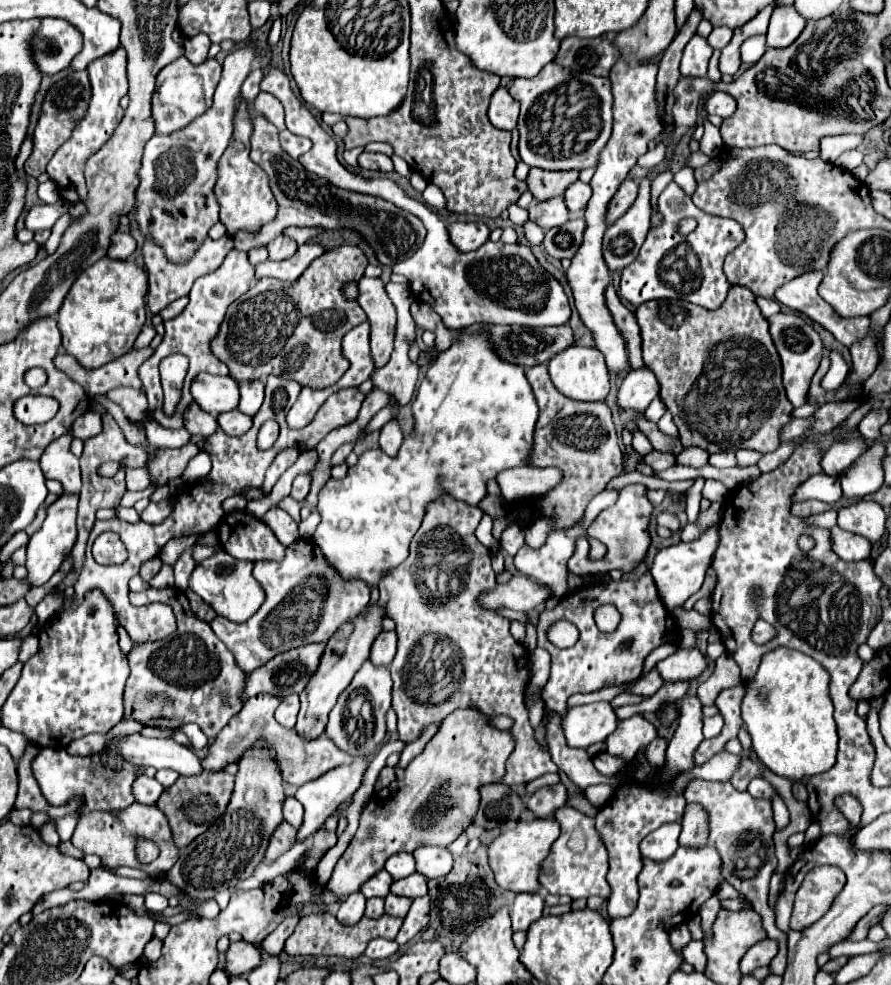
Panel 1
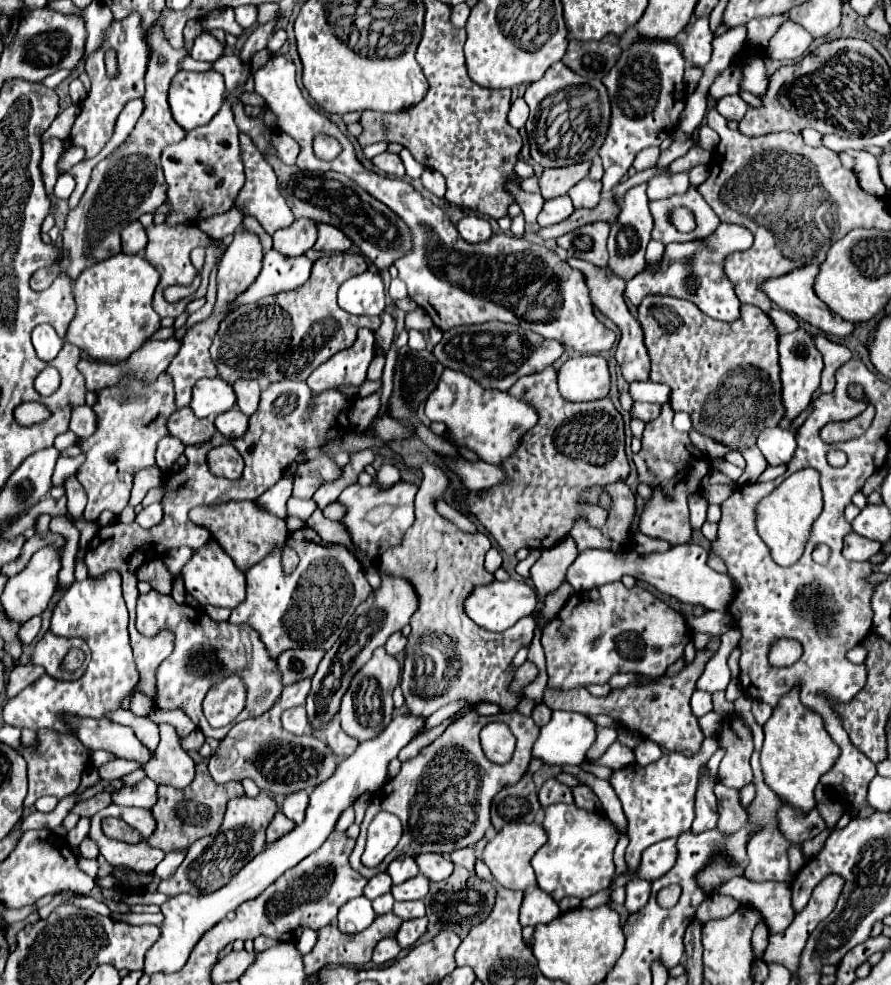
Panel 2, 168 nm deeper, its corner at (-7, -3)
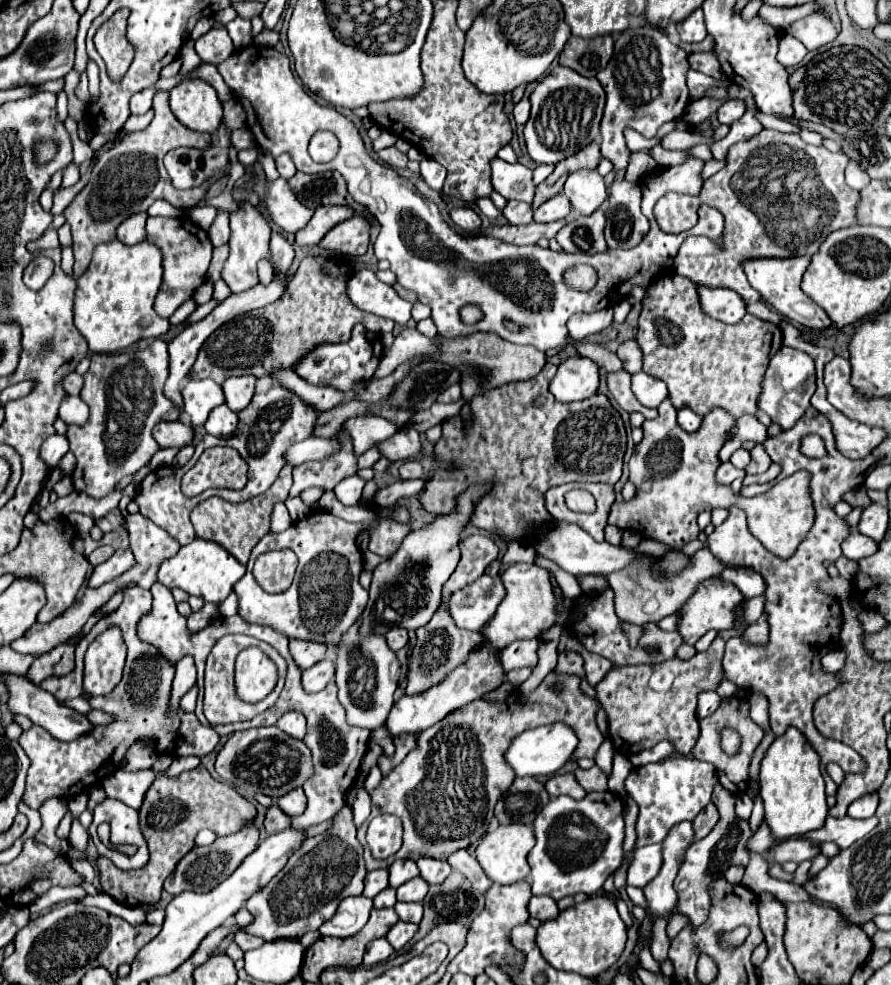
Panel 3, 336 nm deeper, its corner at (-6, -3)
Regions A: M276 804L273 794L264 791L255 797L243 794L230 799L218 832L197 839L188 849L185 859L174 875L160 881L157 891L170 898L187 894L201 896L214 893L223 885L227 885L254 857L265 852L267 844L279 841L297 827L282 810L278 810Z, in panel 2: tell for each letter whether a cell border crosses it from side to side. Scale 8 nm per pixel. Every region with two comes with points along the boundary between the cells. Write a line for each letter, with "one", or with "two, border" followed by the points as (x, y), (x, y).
A: two, border (278, 810), (265, 829), (264, 840), (267, 843)

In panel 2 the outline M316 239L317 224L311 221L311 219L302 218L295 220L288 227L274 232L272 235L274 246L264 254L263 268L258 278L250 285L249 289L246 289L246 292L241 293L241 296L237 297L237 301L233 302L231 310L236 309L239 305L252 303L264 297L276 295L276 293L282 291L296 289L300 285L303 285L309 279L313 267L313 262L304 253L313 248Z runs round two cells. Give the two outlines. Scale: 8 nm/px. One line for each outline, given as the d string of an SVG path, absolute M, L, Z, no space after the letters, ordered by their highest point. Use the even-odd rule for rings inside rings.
M298 219L272 235L273 248L286 257L300 257L313 248L317 224L311 219Z
M274 248L267 251L263 258L263 268L256 281L246 292L237 297L231 310L239 305L258 301L282 291L296 289L309 279L313 262L306 255L300 257L286 257Z

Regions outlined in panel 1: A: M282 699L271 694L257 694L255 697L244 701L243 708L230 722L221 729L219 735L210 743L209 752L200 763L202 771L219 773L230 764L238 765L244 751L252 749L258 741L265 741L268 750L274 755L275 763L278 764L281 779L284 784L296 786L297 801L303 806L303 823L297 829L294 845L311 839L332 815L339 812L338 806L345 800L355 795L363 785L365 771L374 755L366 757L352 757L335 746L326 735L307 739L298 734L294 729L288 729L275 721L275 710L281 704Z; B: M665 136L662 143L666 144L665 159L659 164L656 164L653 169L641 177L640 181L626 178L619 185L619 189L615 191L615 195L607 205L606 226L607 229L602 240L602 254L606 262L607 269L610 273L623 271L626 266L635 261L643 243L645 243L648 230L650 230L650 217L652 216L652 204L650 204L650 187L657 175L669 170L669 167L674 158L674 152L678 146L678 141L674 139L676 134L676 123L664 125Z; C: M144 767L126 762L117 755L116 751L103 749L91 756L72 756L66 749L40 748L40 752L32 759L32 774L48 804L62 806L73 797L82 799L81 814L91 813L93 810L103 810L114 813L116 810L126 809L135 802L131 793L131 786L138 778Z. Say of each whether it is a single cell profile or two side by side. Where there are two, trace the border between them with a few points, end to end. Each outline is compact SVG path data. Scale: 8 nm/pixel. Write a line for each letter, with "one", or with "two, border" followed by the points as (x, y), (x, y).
A: two, border (352, 757), (350, 762), (335, 766), (325, 773), (306, 781), (298, 788)
B: two, border (638, 181), (637, 192), (629, 208), (607, 227)
C: one

